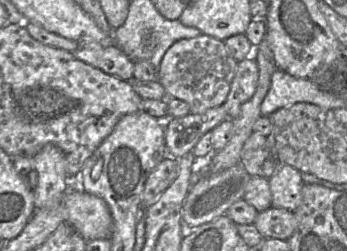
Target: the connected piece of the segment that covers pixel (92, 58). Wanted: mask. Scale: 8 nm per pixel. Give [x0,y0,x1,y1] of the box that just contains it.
[71,43,135,81]

